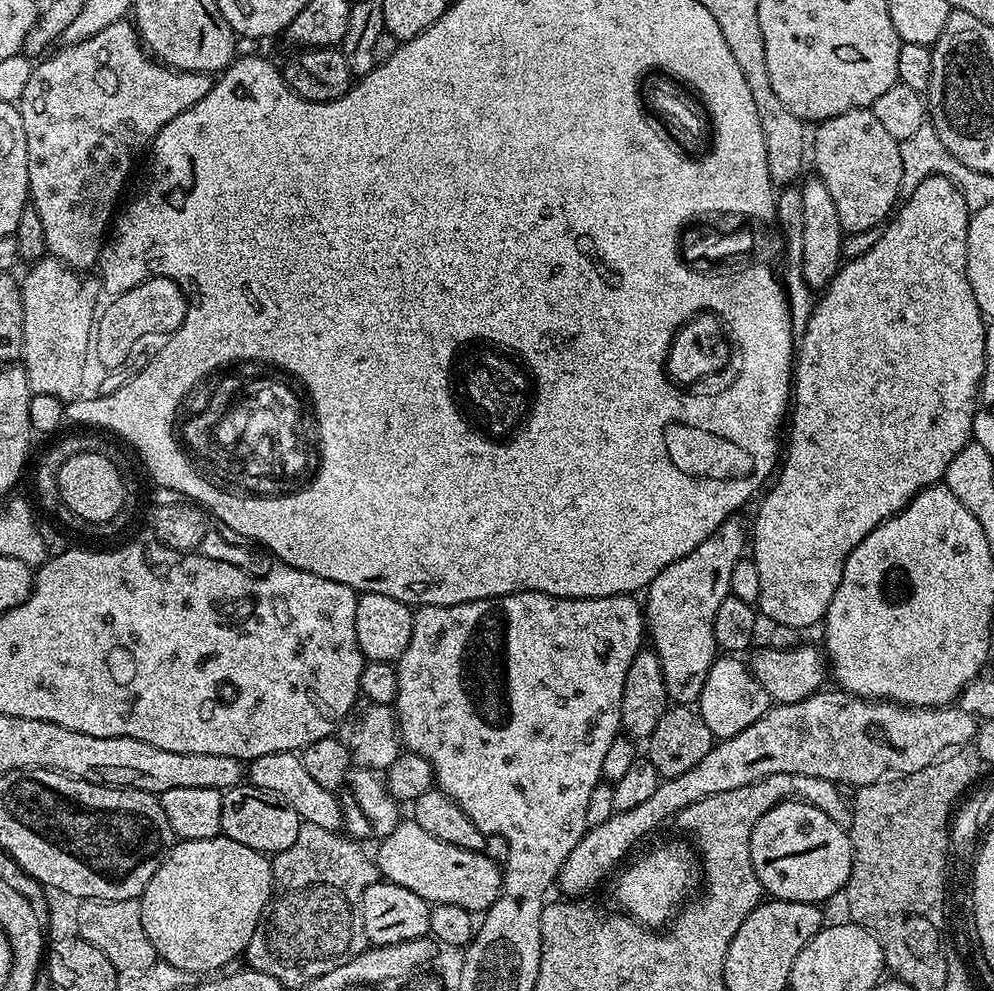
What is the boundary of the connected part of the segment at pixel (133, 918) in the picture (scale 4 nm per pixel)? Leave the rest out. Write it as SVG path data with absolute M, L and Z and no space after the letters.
M81 900L78 906L79 937L90 946L98 946L115 966L117 973L131 974L150 970L158 963L158 957L146 930L142 930L142 910L135 900Z

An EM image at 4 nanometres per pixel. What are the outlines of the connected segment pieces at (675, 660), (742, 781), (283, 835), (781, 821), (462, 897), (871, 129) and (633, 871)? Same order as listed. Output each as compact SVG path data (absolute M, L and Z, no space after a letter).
M740 518L727 520L706 538L706 542L678 558L678 562L666 566L666 570L648 583L648 601L645 599L642 604L646 636L651 651L656 652L658 662L662 662L668 699L677 705L695 705L702 694L702 686L706 686L706 674L710 674L710 666L718 659L714 614L718 614L722 598L731 593L730 574L734 566L745 559L749 544L750 532L746 524Z
M843 690L828 691L815 692L802 702L776 704L769 707L768 712L762 718L758 718L754 726L746 726L742 734L725 740L717 739L713 743L710 754L706 754L702 762L690 766L686 774L661 779L658 790L654 790L653 796L647 802L641 802L630 810L613 812L610 819L602 822L602 826L589 828L578 842L578 846L570 850L570 858L562 862L562 870L555 878L555 883L558 888L560 884L560 892L564 895L561 897L580 898L576 896L584 896L592 891L625 863L624 855L643 836L650 835L655 828L662 827L667 820L669 823L682 810L686 810L686 806L694 806L694 802L702 802L702 798L710 798L714 794L726 794L726 790L738 790L738 786L750 786L762 778L770 778L770 774L806 774L810 778L833 780L837 786L878 784L893 774L897 777L914 774L930 766L930 762L940 759L949 750L959 750L971 745L976 739L977 717L966 714L966 710L962 710L959 706L910 708L882 700L864 700Z
M247 782L225 788L223 793L220 827L223 835L229 836L234 842L242 842L242 846L250 846L250 850L265 854L275 854L286 850L286 846L294 846L294 838L298 838L302 821L300 815L280 796L253 788Z
M784 800L778 806L766 810L750 834L750 858L754 874L769 897L790 902L806 902L823 905L823 900L845 891L852 869L852 837L838 822L826 818L822 810L803 800Z
M411 818L401 819L398 827L386 839L379 841L377 848L380 849L374 852L374 859L379 875L392 884L406 886L406 890L414 890L414 894L428 901L429 905L453 904L462 906L473 914L483 914L500 897L501 865L486 858L483 852L462 850L462 846L450 846L434 838L434 834L426 834L426 830L422 830L422 826L418 826Z
M855 108L846 114L838 114L829 120L819 121L815 125L816 137L810 140L810 160L816 163L815 175L824 183L826 190L830 190L830 198L834 198L834 206L838 206L838 218L842 222L845 233L855 233L879 229L893 215L894 209L897 207L898 201L902 196L904 188L904 171L902 170L902 154L900 153L900 141L890 138L890 133L878 123L878 118L874 118L871 108Z
M660 844L657 848L642 853L630 864L615 877L616 900L624 907L621 909L627 915L653 930L663 929L679 913L685 901L697 891L702 880L702 868L698 863L697 853L689 845Z

